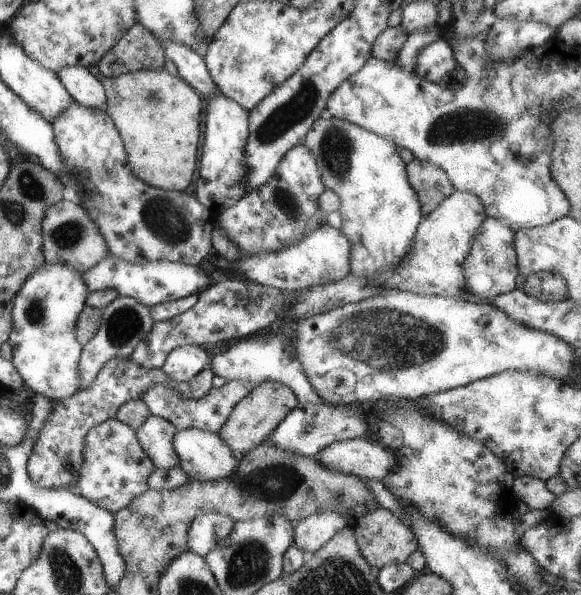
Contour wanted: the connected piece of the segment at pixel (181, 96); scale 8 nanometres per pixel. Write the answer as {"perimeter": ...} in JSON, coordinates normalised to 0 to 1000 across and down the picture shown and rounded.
{"perimeter":[[[164,111],[153,121],[179,145],[184,160],[181,188],[193,198],[210,232],[219,272],[234,297],[250,309],[286,321],[317,321],[334,299],[341,274],[341,237],[344,235],[344,202],[348,202],[348,165],[310,129],[296,128],[279,116],[238,116],[212,123],[203,129],[179,129]]]}

